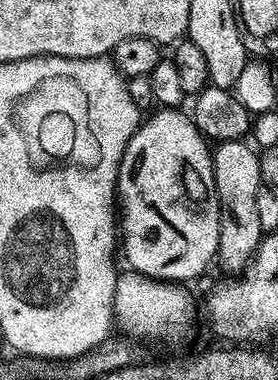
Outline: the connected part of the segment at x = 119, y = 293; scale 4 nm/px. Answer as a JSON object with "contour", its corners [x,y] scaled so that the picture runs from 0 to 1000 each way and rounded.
{"contour":[[[468,708],[446,711],[432,721],[421,750],[414,753],[414,824],[406,832],[410,847],[421,853],[424,868],[428,861],[446,871],[439,879],[446,884],[475,882],[486,892],[576,892],[586,903],[644,903],[673,879],[687,871],[687,858],[701,850],[701,787],[669,766],[669,753],[658,745],[608,745],[594,734],[543,734],[532,724],[511,724],[504,713],[475,713]]]}

